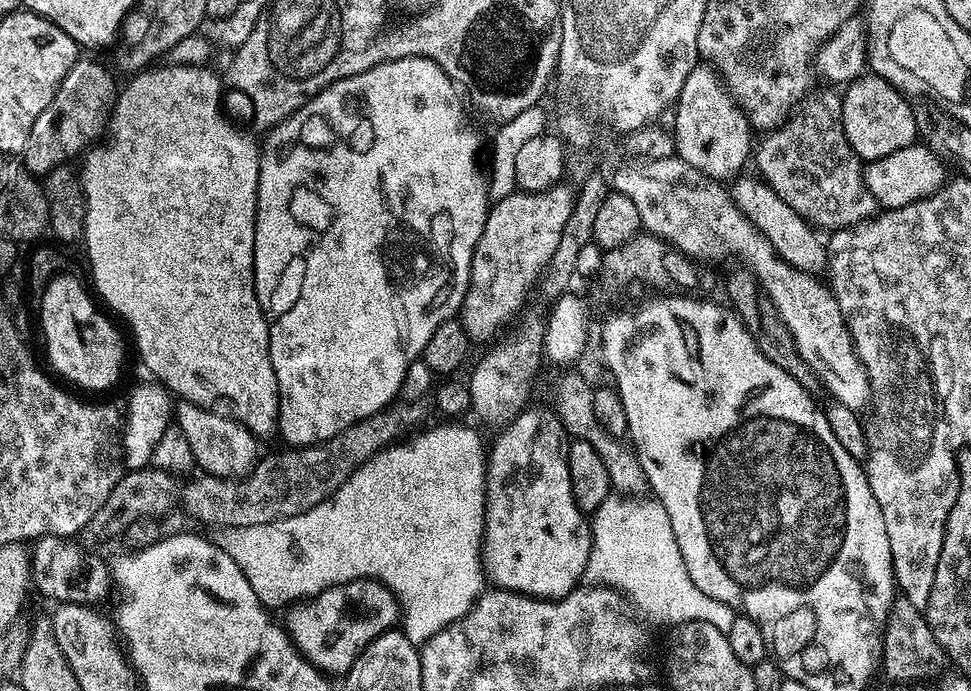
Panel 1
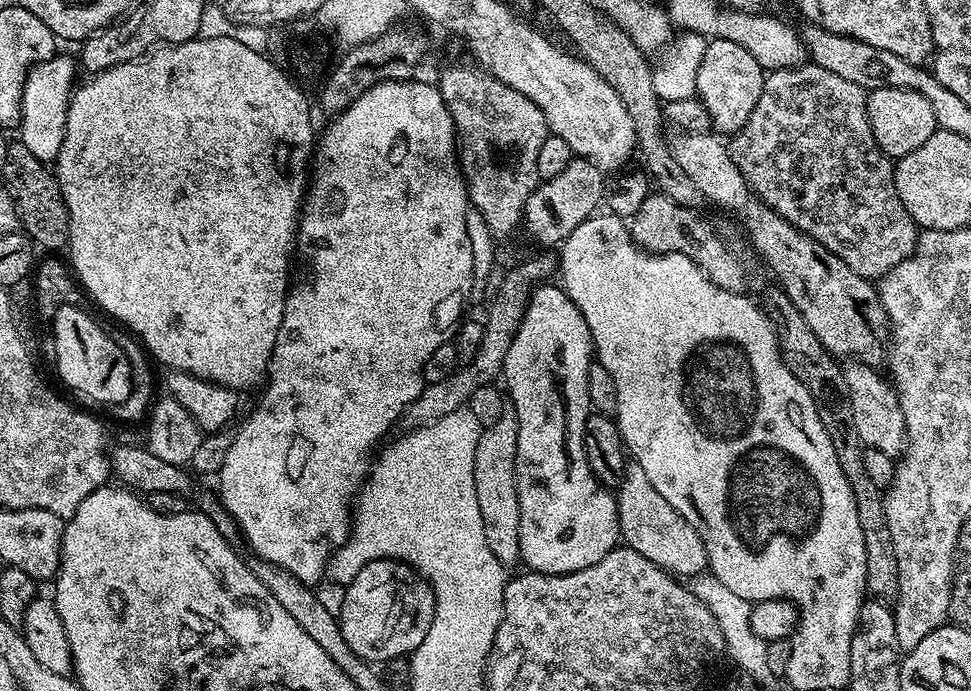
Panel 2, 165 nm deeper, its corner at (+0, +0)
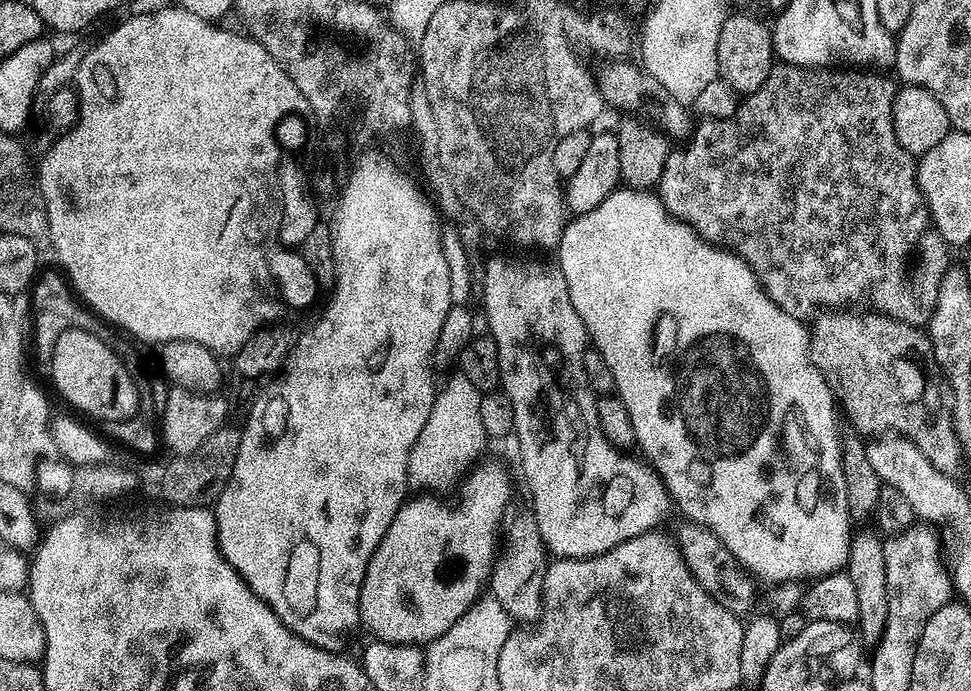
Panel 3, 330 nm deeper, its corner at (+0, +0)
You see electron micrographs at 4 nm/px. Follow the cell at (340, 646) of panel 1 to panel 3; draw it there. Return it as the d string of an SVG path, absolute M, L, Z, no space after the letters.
M481 459L461 479L458 485L460 501L453 508L450 501L440 500L444 498L439 495L431 495L428 498L431 500L421 500L418 497L421 495L416 494L416 497L405 499L404 507L398 510L394 522L390 522L388 533L379 548L374 550L372 563L366 566L364 575L360 622L365 629L372 628L371 635L375 639L391 644L427 646L446 634L446 630L450 630L450 626L454 626L454 622L458 622L458 618L462 618L462 614L485 595L498 555L498 529L512 498L512 480L507 470L498 461L488 459Z

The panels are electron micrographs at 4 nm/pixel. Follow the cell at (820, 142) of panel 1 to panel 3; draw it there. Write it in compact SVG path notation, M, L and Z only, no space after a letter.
M777 63L756 92L749 92L736 105L736 113L730 118L717 120L701 119L693 127L691 136L684 144L673 147L666 158L658 195L664 203L664 211L676 220L686 222L703 240L715 244L742 257L754 270L764 288L764 293L786 314L807 321L821 310L844 310L849 306L865 304L865 309L881 312L895 320L917 326L927 325L932 318L932 309L940 297L942 278L950 267L949 245L938 234L928 204L916 181L917 157L911 156L898 142L894 134L892 107L898 84L891 75L877 74L872 70L833 70L832 68L803 68L797 64Z

